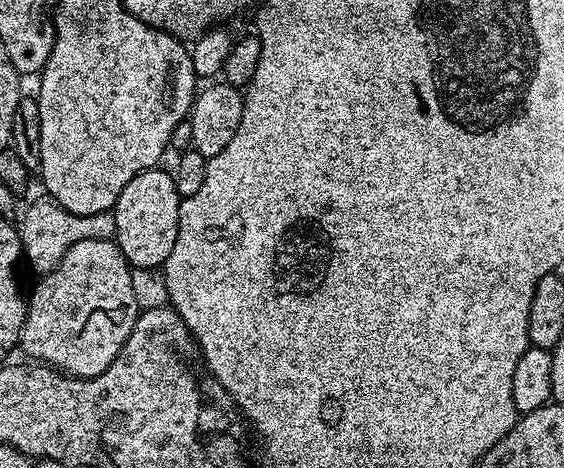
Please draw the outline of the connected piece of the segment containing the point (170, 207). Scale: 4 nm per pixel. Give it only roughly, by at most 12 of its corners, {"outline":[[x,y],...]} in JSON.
{"outline":[[147,169],[111,210],[133,270],[159,270],[178,239],[175,176]]}

